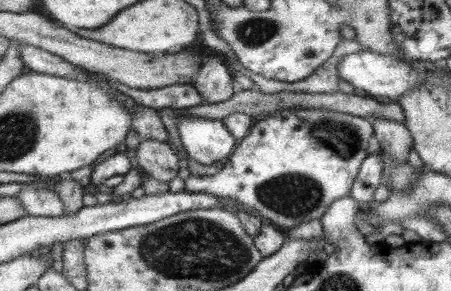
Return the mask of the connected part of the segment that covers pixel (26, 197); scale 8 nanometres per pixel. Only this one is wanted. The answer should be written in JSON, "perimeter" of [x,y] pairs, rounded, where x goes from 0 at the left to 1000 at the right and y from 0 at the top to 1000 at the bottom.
{"perimeter":[[[51,636],[35,677],[64,742],[126,749],[146,732],[146,704],[135,677],[100,643]]]}

